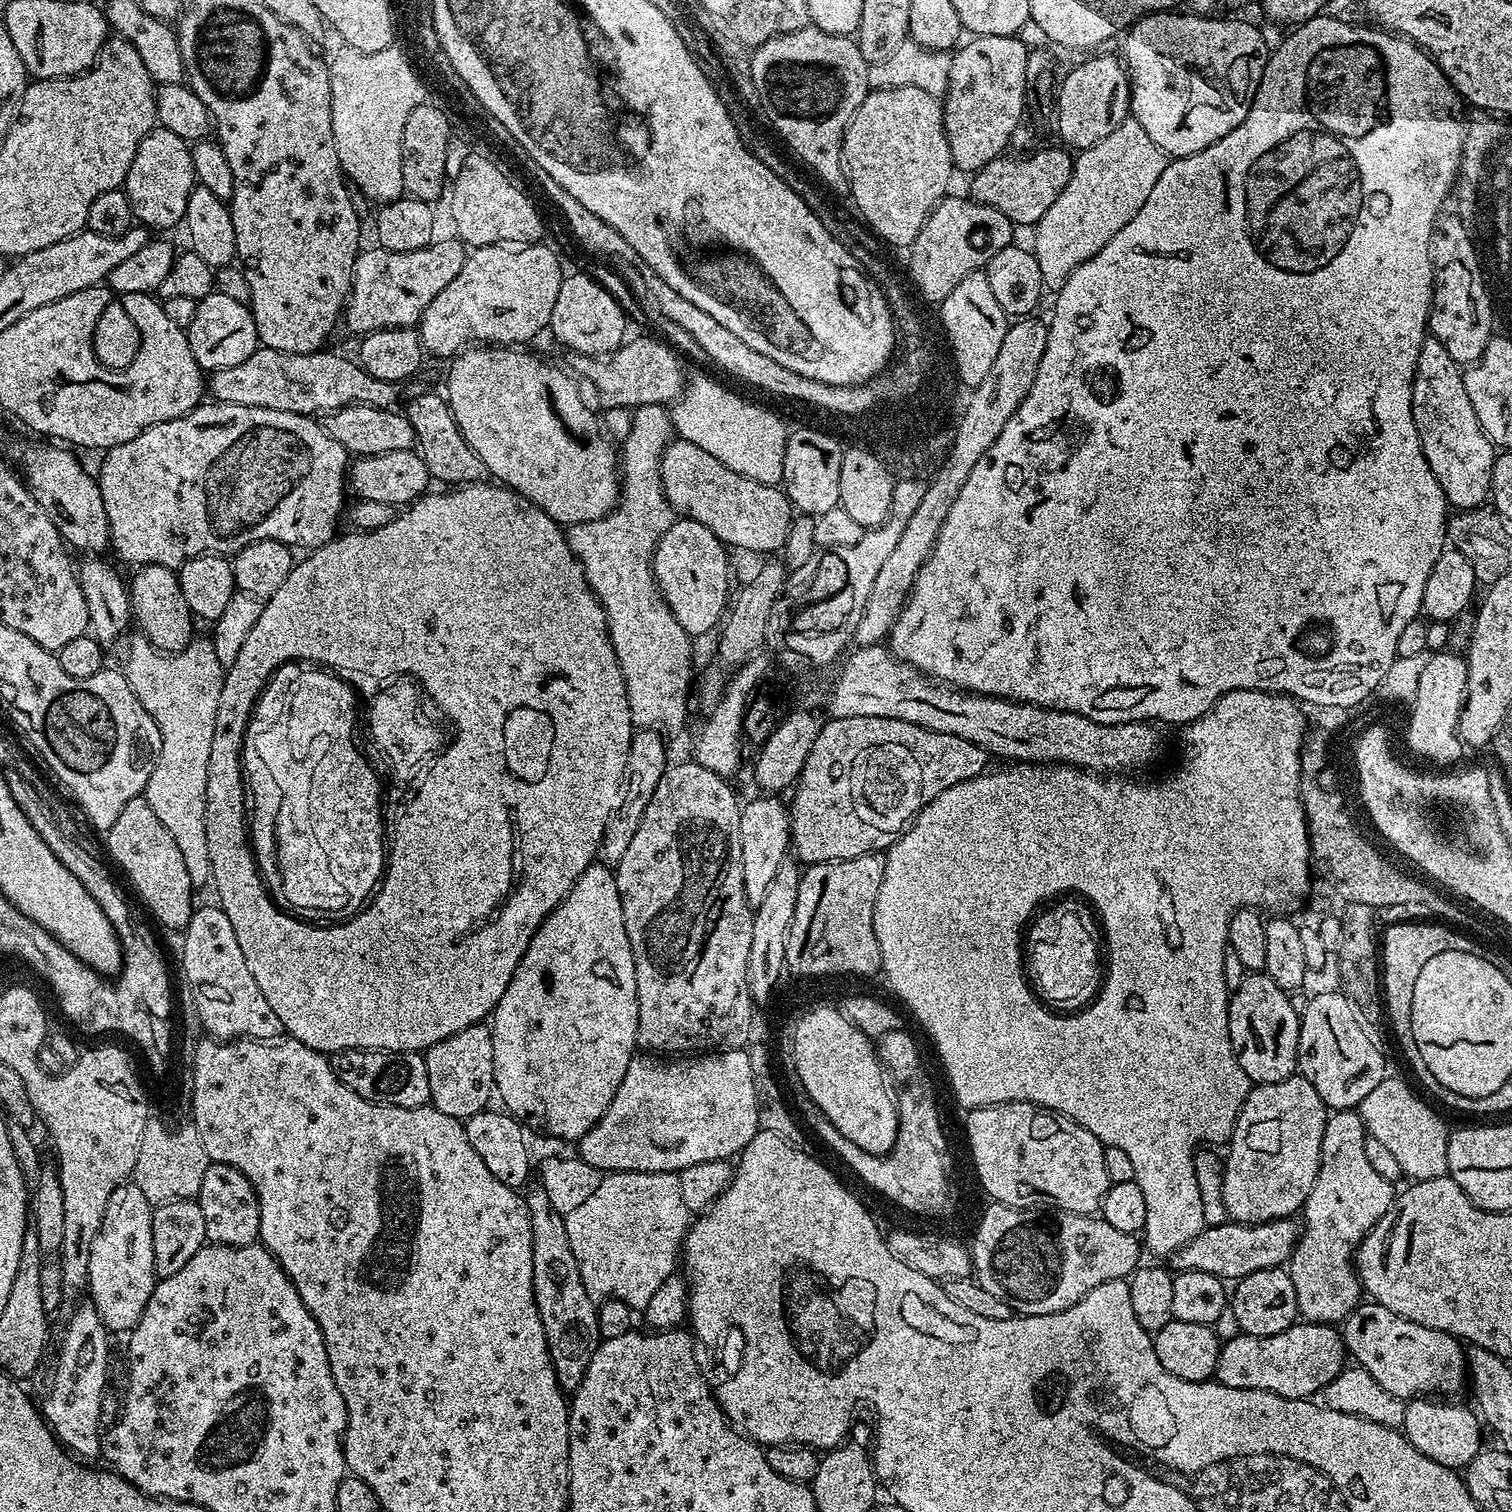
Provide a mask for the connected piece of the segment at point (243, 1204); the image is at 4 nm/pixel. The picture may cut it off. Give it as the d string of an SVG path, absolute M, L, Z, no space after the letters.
M209 1163L206 1174L202 1174L198 1203L202 1210L202 1218L206 1222L206 1237L211 1243L229 1244L230 1246L257 1243L260 1235L260 1211L258 1210L256 1191L241 1172L234 1170L234 1166Z

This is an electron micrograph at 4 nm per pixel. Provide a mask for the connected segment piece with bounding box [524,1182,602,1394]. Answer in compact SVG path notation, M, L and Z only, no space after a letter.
M538 1182L527 1189L524 1204L528 1207L534 1246L534 1302L542 1318L542 1330L546 1334L556 1381L565 1393L571 1394L579 1386L602 1339L596 1317L597 1305L582 1286L578 1262L574 1258L574 1250L570 1250L570 1238L566 1238L565 1213L550 1206L550 1198L546 1198L546 1190L542 1190Z

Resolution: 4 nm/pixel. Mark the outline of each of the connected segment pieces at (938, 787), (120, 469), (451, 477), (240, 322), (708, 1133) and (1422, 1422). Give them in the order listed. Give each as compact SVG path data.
M838 718L829 719L821 723L818 738L814 738L814 746L810 746L810 754L800 771L800 779L794 785L790 800L790 848L795 859L801 865L811 866L813 864L825 864L835 860L849 860L858 858L867 852L884 852L892 847L892 843L899 840L908 825L916 819L920 809L927 801L938 798L942 790L950 790L958 782L966 782L975 776L981 776L989 767L990 757L983 748L978 747L974 742L966 742L966 738L958 738L954 734L938 734L934 730L926 730L917 724L902 722L894 718Z
M204 402L193 408L191 412L187 412L185 416L179 416L142 430L138 438L130 438L130 442L122 442L118 446L107 449L103 456L104 461L100 464L100 472L98 471L98 483L102 494L102 506L106 512L110 548L111 551L116 551L118 559L125 560L126 563L132 564L131 566L157 564L163 568L176 570L185 560L194 556L211 554L231 557L259 540L277 540L279 544L311 550L320 547L321 544L329 544L334 539L338 532L336 519L342 516L346 508L344 488L346 492L350 453L338 442L334 442L334 438L330 438L323 423L317 422L313 417L299 416L293 412L270 410L258 406Z
M420 392L410 397L406 415L416 435L415 451L420 453L422 462L426 462L426 470L433 481L441 480L444 486L459 486L485 479L486 469L482 458L478 458L478 454L470 450L466 438L462 438L447 399L441 393L439 396L436 392Z
M215 290L198 301L194 310L194 322L190 322L186 331L194 358L201 369L209 373L238 366L238 362L246 362L246 358L250 358L250 354L254 354L258 347L251 307L242 302L234 302L234 298L226 298L226 294Z
M716 1050L711 1054L692 1054L687 1058L665 1058L660 1054L636 1054L633 1055L630 1066L626 1066L622 1086L618 1086L606 1112L584 1136L580 1137L578 1155L581 1160L590 1162L590 1166L599 1168L604 1174L609 1172L675 1172L678 1174L686 1166L694 1166L698 1162L731 1161L733 1157L743 1152L744 1147L756 1137L760 1128L759 1105L760 1103L756 1101L756 1079L752 1077L752 1067L747 1051Z
M1413 1398L1407 1401L1404 1405L1402 1431L1413 1447L1426 1458L1438 1462L1438 1466L1463 1470L1482 1451L1480 1444L1482 1424L1471 1407L1468 1409L1460 1404L1443 1404L1440 1400L1443 1399Z

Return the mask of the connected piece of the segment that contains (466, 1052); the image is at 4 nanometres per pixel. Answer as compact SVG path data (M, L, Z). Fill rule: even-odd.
M481 1022L472 1026L466 1026L464 1030L458 1030L458 1034L450 1034L448 1038L442 1038L442 1042L434 1042L434 1046L430 1046L423 1053L426 1062L426 1078L430 1078L430 1104L442 1114L450 1114L458 1121L465 1121L469 1116L485 1111L489 1107L488 1099L493 1099L496 1079L494 1078L494 1042L492 1041L492 1029L487 1023Z

